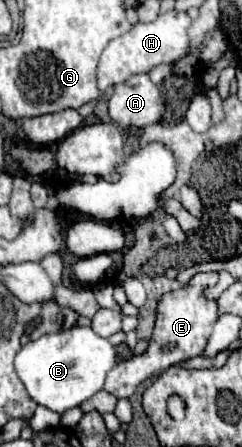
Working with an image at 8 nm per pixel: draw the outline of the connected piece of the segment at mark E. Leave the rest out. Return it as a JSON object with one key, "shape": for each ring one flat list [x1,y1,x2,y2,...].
{"shape":[[198,273,190,279,188,287,178,289,178,291,170,291,166,295,162,295,160,303,158,303,158,315,156,315,156,327,152,333,152,341,150,347,146,349,146,353,142,355,134,355,132,359,120,361,106,377,106,385,104,389,108,393,112,393,118,399,126,399,134,393,134,389,150,377,156,377,160,371,186,361,190,357,202,355,206,341,212,333,212,327,218,319,218,309,216,309,216,301,208,301,202,297,202,289,216,285,218,283,218,273]]}

